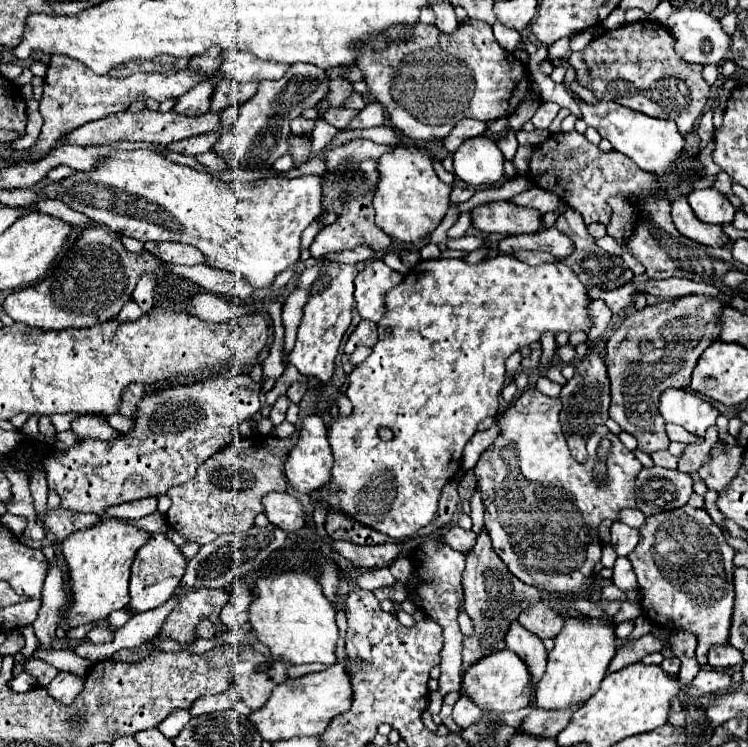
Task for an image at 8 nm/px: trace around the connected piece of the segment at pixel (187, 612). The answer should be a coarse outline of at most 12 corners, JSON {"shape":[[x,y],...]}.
{"shape":[[192,590],[168,614],[162,632],[180,644],[196,638],[194,628],[218,614],[226,590]]}

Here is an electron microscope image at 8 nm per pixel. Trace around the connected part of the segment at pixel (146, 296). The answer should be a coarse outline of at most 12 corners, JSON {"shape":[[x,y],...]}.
{"shape":[[146,274],[134,288],[142,312],[154,306],[156,278]]}

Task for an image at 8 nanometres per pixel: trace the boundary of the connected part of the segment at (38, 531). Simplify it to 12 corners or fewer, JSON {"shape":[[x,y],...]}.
{"shape":[[28,522],[22,536],[42,540],[46,536],[40,522]]}

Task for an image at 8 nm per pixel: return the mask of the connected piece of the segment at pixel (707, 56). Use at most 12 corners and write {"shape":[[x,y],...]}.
{"shape":[[700,8],[676,10],[666,28],[686,62],[720,64],[732,38]]}

